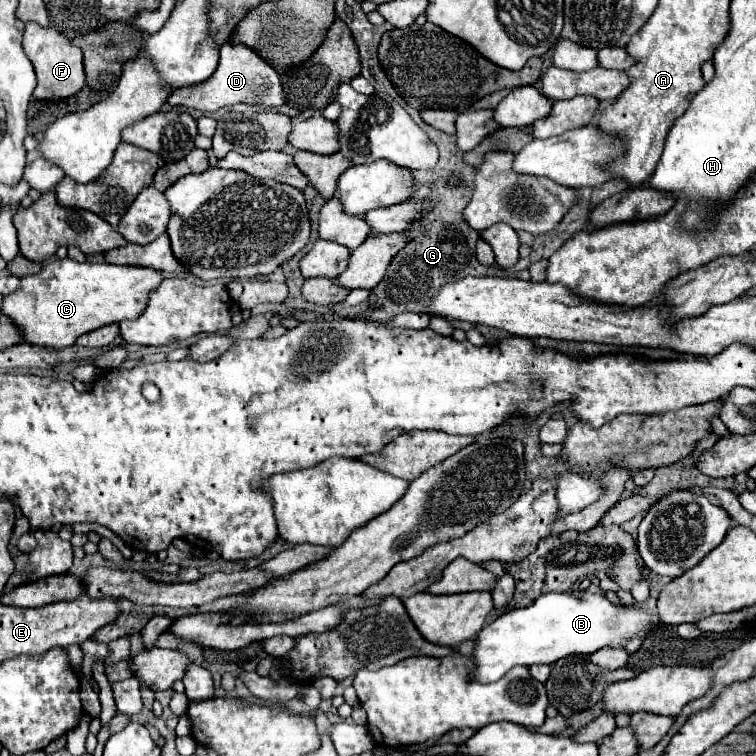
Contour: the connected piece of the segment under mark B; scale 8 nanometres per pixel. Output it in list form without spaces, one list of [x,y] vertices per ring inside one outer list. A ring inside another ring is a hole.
[[[589,590],[582,591],[580,596],[548,592],[534,604],[506,612],[480,630],[470,656],[472,676],[478,682],[490,684],[500,680],[514,666],[554,664],[558,658],[570,654],[592,654],[604,646],[626,644],[626,640],[634,638],[648,622],[648,612],[622,604],[614,606],[604,596]]]

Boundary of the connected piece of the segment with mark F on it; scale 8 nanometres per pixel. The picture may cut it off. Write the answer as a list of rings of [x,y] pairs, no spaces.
[[[28,22],[24,28],[24,52],[30,58],[38,86],[34,90],[36,100],[52,100],[52,98],[68,98],[76,94],[84,86],[84,64],[82,50],[74,46],[66,36],[62,36],[54,28],[44,28],[36,22]]]

